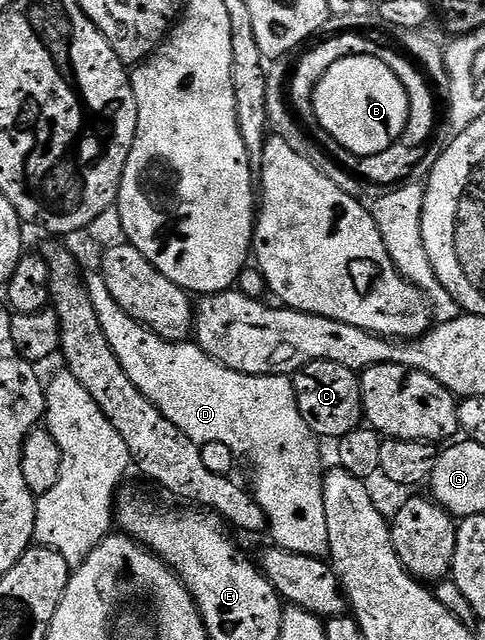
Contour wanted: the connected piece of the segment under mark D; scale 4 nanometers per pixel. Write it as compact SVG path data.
M94 271L91 277L85 278L86 290L92 299L92 307L96 307L96 315L100 319L100 327L104 327L104 335L116 355L120 359L120 367L136 383L143 395L158 408L168 419L168 423L176 423L188 439L198 445L208 443L224 443L235 455L246 453L248 460L254 464L254 485L252 496L260 503L266 516L268 537L279 549L287 549L296 555L325 558L330 552L328 543L328 519L324 516L324 464L322 453L318 450L319 438L304 423L304 415L300 415L300 407L296 407L296 391L294 382L289 376L257 377L244 375L240 371L232 371L219 361L213 361L196 343L179 343L165 341L156 336L151 329L146 329L139 321L134 321L120 308L116 299L112 299L112 291L108 291L108 283L104 283L101 272Z

